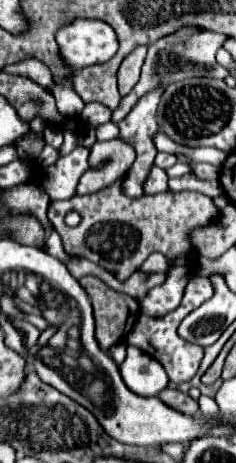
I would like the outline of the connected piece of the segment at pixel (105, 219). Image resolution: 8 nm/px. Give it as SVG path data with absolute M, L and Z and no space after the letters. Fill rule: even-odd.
M118 179L112 183L112 187L104 187L104 191L84 197L74 195L68 201L52 203L52 211L48 207L47 217L58 229L64 241L64 249L72 257L94 261L96 265L116 275L116 279L124 281L134 271L138 271L154 251L164 253L172 265L194 265L194 261L188 259L188 253L192 251L188 233L194 227L212 223L218 217L218 209L208 195L198 191L164 191L132 199L122 193L122 179ZM68 211L78 211L82 215L82 223L78 227L68 227L64 223L64 215Z

